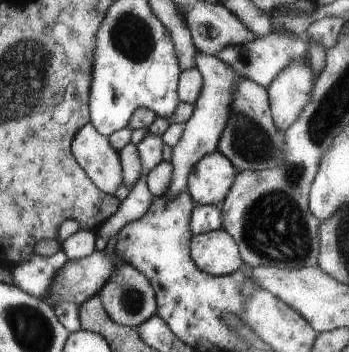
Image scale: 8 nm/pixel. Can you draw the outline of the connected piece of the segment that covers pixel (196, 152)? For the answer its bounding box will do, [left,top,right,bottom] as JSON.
[164,50,244,199]

